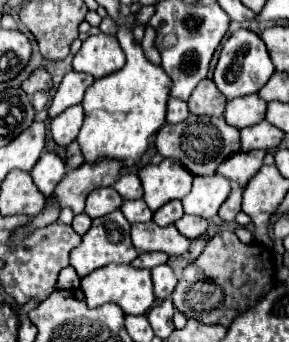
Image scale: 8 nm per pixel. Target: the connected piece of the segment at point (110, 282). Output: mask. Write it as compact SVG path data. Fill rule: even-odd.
M108 266L108 268L100 268L88 276L84 276L80 280L80 290L84 292L86 304L88 308L98 308L106 302L114 302L118 304L124 314L146 314L152 306L154 306L154 292L152 292L152 280L150 280L150 270L138 270L128 266Z

